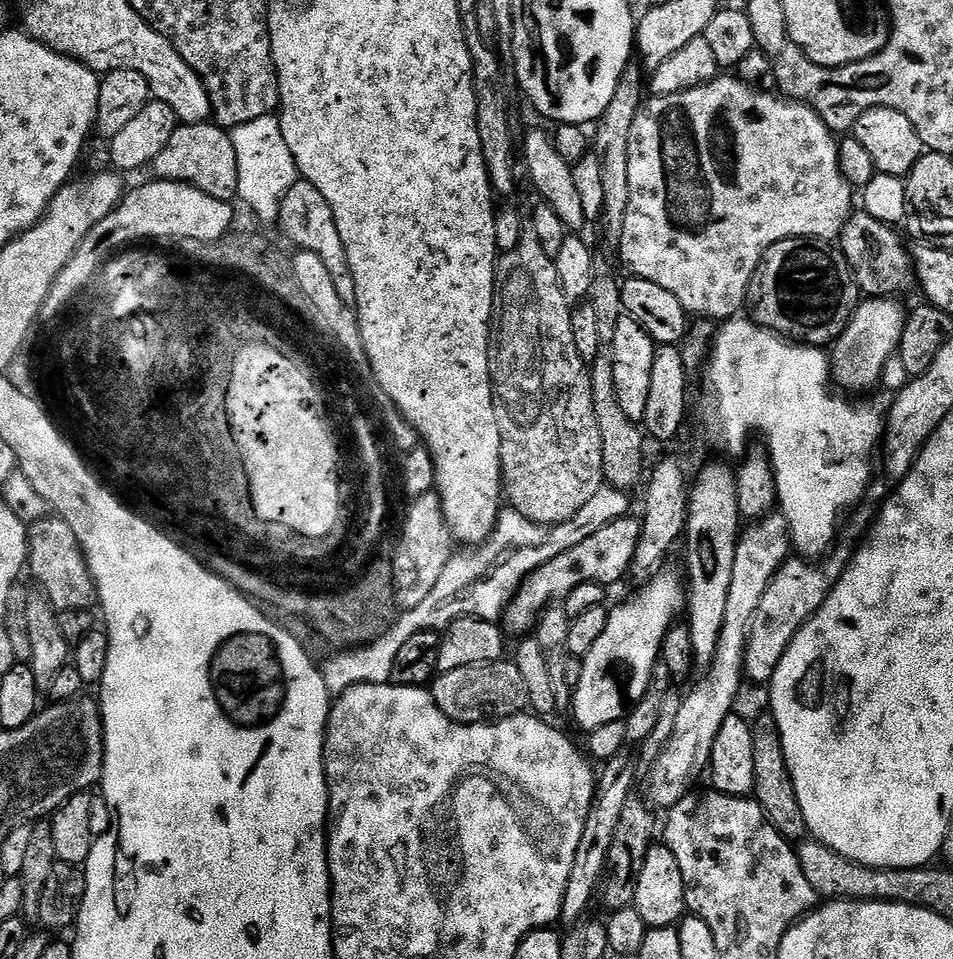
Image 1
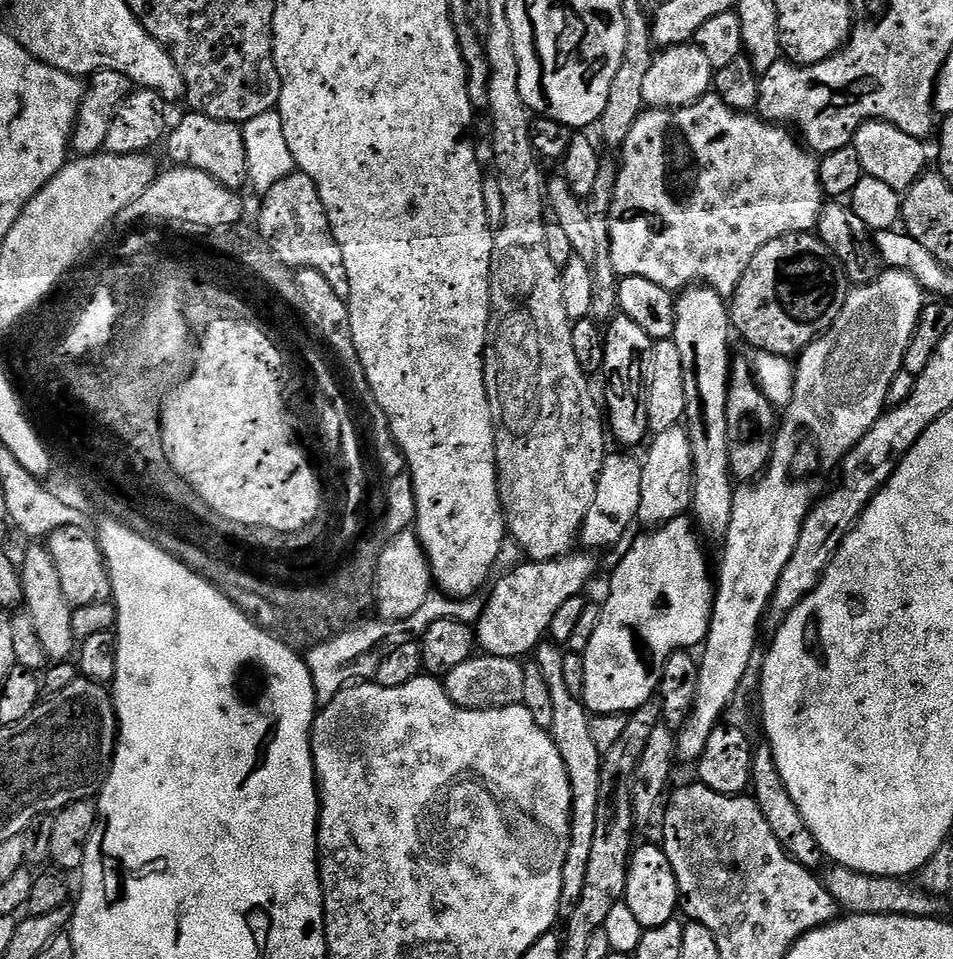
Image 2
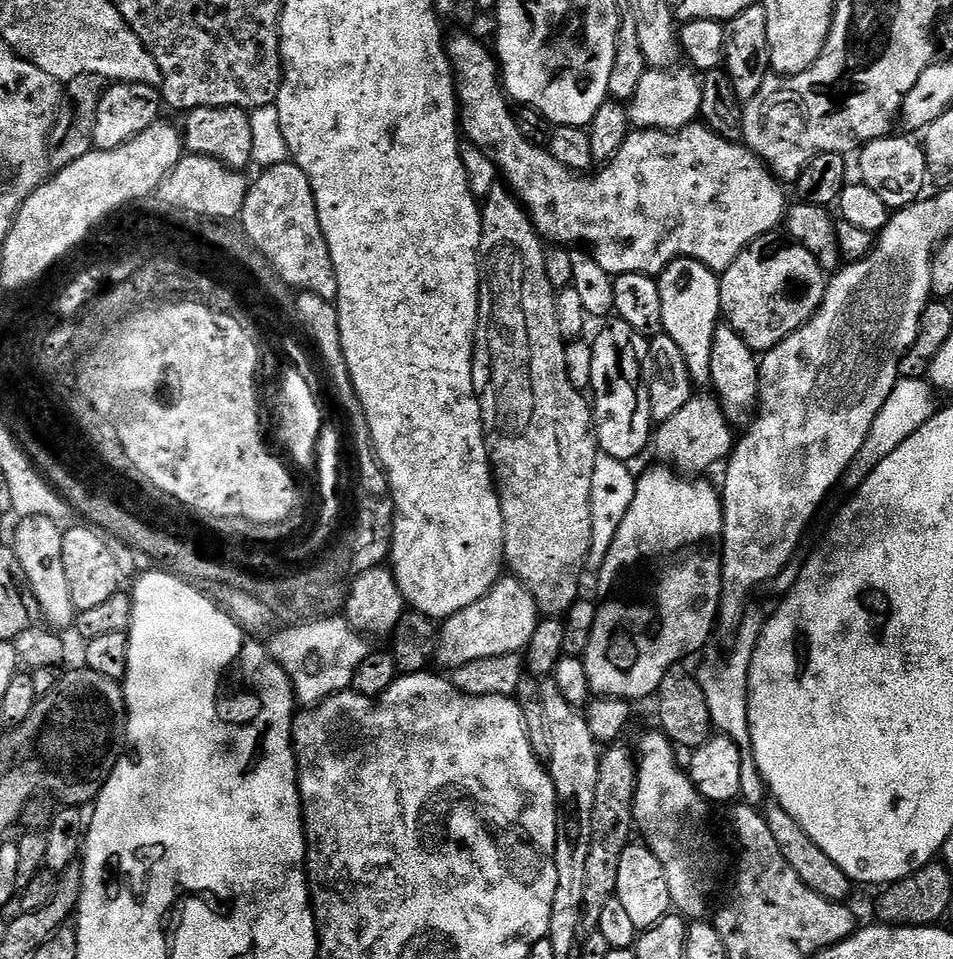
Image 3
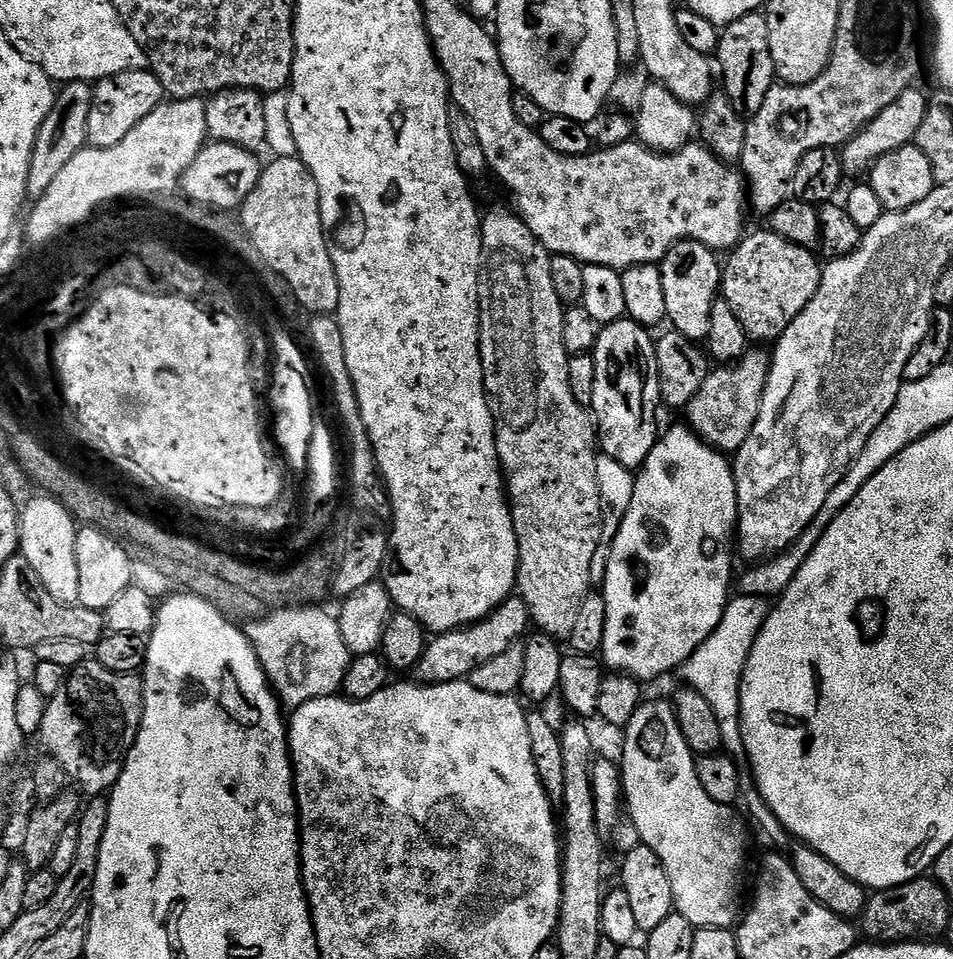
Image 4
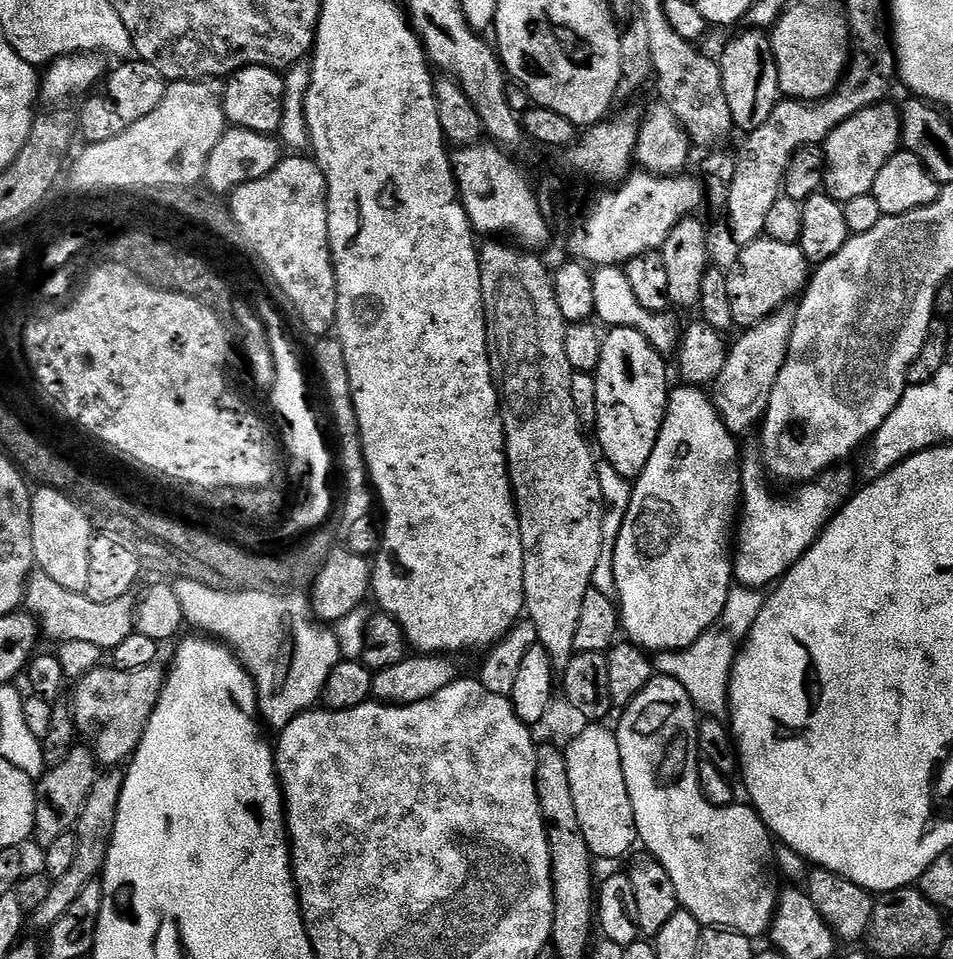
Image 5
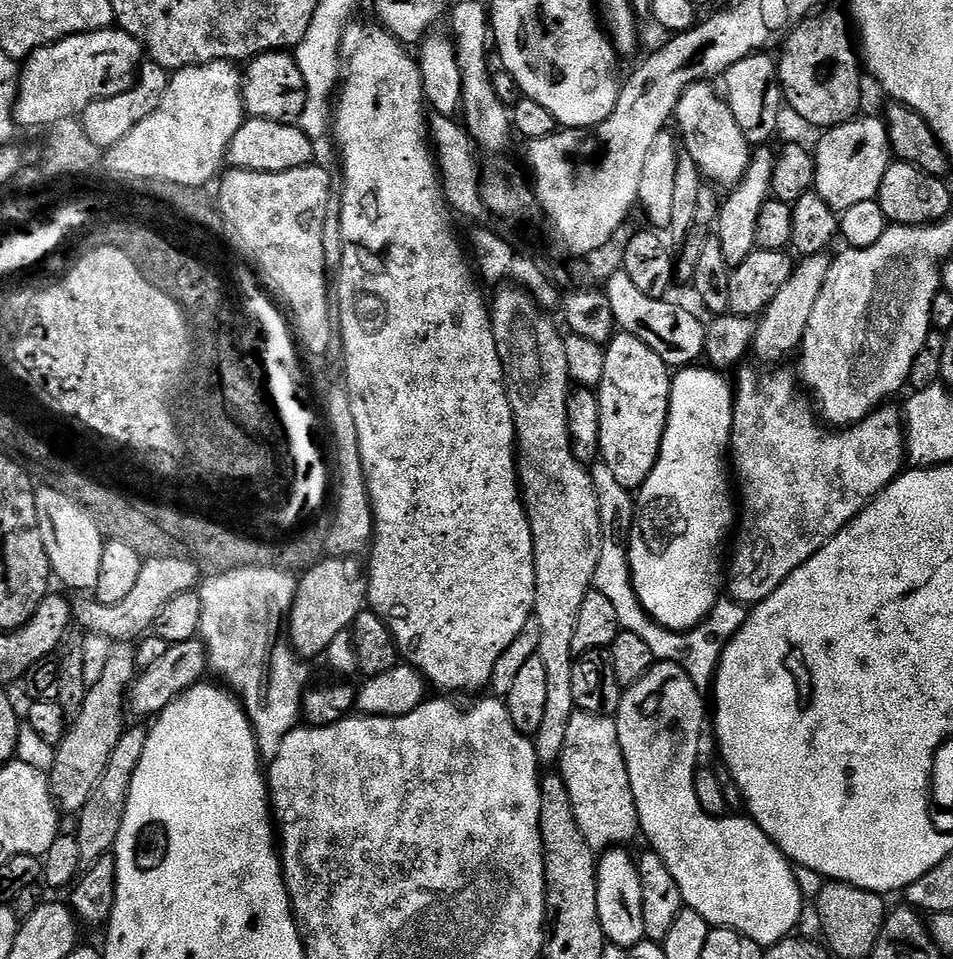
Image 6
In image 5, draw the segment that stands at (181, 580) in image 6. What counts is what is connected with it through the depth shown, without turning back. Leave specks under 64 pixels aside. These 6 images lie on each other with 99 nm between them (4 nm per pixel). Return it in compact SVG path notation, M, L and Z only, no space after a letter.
M36 570L28 580L23 607L36 617L45 637L48 635L57 642L90 642L103 650L111 650L117 648L125 638L130 638L134 631L137 603L137 597L132 594L114 598L114 602L94 602L87 594L66 590L66 586L58 586L54 578Z

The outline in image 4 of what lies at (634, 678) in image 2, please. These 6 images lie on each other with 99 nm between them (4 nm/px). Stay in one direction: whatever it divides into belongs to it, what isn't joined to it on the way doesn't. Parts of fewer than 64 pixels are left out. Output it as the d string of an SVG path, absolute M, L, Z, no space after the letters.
M683 427L672 428L665 436L663 433L657 439L654 450L650 450L643 468L639 469L636 476L636 485L634 486L634 498L630 502L630 510L622 518L618 534L608 548L608 565L602 577L602 583L604 583L602 595L606 602L606 638L602 649L603 663L613 673L632 676L635 680L641 682L656 680L659 676L666 675L667 672L675 673L680 665L691 658L694 650L698 650L698 646L702 646L702 642L706 642L706 638L712 633L714 626L718 626L724 608L728 605L730 599L730 589L734 584L732 552L734 556L734 537L738 532L740 507L738 506L736 483L732 477L732 466L729 457L725 453L700 439L691 427Z

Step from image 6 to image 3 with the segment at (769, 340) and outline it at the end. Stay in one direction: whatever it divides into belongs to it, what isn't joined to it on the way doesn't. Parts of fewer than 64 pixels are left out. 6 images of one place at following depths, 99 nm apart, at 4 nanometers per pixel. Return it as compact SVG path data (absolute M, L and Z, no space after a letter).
M693 394L690 402L686 402L686 406L678 410L678 414L659 421L652 437L651 447L654 452L656 448L656 456L660 459L657 461L667 462L684 474L704 474L707 468L714 467L719 460L720 463L727 461L731 456L734 447L734 429L715 395Z

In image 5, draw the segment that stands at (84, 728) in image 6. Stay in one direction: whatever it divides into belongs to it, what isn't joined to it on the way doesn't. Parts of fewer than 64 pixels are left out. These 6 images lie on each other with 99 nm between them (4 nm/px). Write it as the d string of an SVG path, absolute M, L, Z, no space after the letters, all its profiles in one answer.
M76 746L61 765L45 771L44 775L39 777L36 784L36 831L34 840L35 843L40 843L39 847L41 849L48 848L50 842L55 842L56 839L62 838L62 834L75 829L76 823L80 821L82 810L86 806L86 798L90 798L90 790L94 790L94 782L97 775L98 761L96 757L92 755L87 747Z

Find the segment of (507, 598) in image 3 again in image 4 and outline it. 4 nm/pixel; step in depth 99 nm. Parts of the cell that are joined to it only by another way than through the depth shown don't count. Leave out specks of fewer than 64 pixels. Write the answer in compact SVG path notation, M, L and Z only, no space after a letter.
M509 598L499 604L485 620L469 624L467 628L433 635L425 643L422 658L416 663L415 679L425 684L445 684L471 677L472 672L482 666L482 662L490 662L490 658L498 658L498 654L506 654L506 650L521 643L529 631L527 628L530 628L530 617L526 602Z

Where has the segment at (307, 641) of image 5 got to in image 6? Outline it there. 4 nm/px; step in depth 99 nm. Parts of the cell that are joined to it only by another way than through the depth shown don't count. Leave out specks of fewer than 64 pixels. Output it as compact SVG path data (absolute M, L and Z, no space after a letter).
M228 568L223 571L199 585L202 602L199 639L203 640L204 647L208 649L211 671L220 672L219 679L243 704L244 712L252 723L261 761L271 762L278 758L278 750L282 750L286 734L290 734L301 723L304 693L310 687L308 668L304 665L307 663L296 655L286 635L288 615L292 613L298 580L293 573L284 572L281 568Z

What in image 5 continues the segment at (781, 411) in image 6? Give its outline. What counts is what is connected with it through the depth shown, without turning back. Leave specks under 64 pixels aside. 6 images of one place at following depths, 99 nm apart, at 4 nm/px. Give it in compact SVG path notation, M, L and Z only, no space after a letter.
M756 450L743 453L740 466L742 511L734 536L734 580L739 587L767 589L804 557L806 550L810 550L832 517L853 495L852 476L846 469L837 466L823 476L799 485L793 491L796 492L793 496L775 496L764 481L766 469L761 453Z

